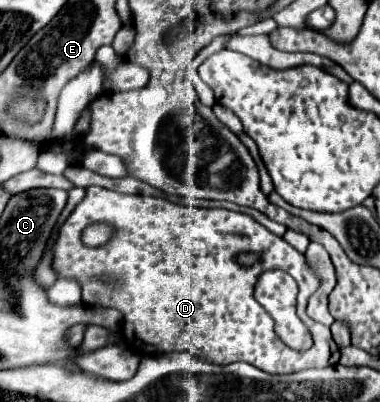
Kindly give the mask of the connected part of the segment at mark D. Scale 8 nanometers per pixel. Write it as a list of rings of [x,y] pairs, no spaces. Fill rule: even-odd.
[[[88,187],[86,197],[78,203],[72,215],[76,217],[68,217],[66,223],[60,227],[60,235],[54,247],[54,269],[60,273],[60,277],[72,277],[80,281],[82,302],[86,305],[118,309],[123,315],[121,328],[124,338],[135,345],[138,344],[138,348],[132,349],[140,355],[151,357],[160,353],[190,351],[198,357],[224,365],[232,361],[246,361],[266,373],[278,375],[296,373],[308,367],[332,365],[332,355],[339,349],[338,346],[334,343],[330,331],[324,329],[324,325],[308,319],[306,315],[308,297],[318,287],[316,275],[308,269],[302,253],[298,253],[282,237],[268,233],[268,229],[264,229],[252,217],[228,209],[176,205],[162,197],[124,195],[104,187]],[[96,221],[106,221],[114,225],[116,235],[102,247],[86,247],[80,239],[80,233],[86,225]],[[246,252],[258,255],[258,261],[254,265],[244,267],[236,261],[237,255]],[[266,269],[285,270],[298,281],[298,317],[312,333],[314,347],[310,351],[302,353],[286,347],[274,333],[272,317],[254,299],[254,283],[258,275]]]

